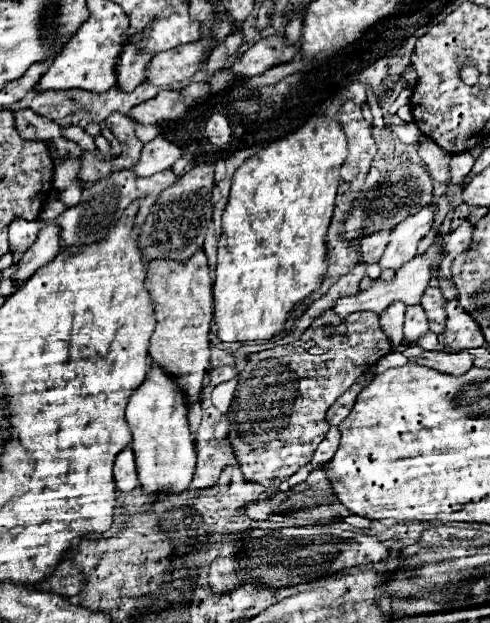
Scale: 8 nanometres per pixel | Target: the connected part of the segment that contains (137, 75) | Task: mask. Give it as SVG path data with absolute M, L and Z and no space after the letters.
M126 44L118 56L116 64L116 84L124 92L132 92L138 84L144 82L144 72L150 62L150 56L142 50L136 50L134 44Z

